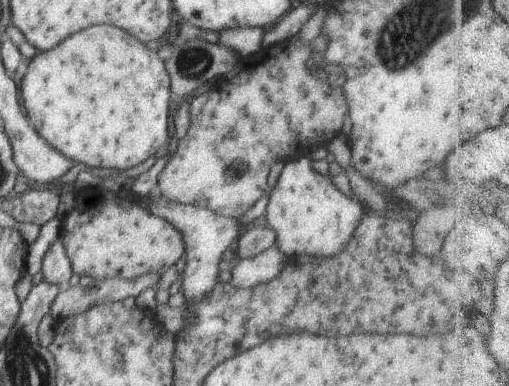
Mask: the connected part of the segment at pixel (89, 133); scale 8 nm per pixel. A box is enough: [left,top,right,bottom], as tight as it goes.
[21,25,171,170]

